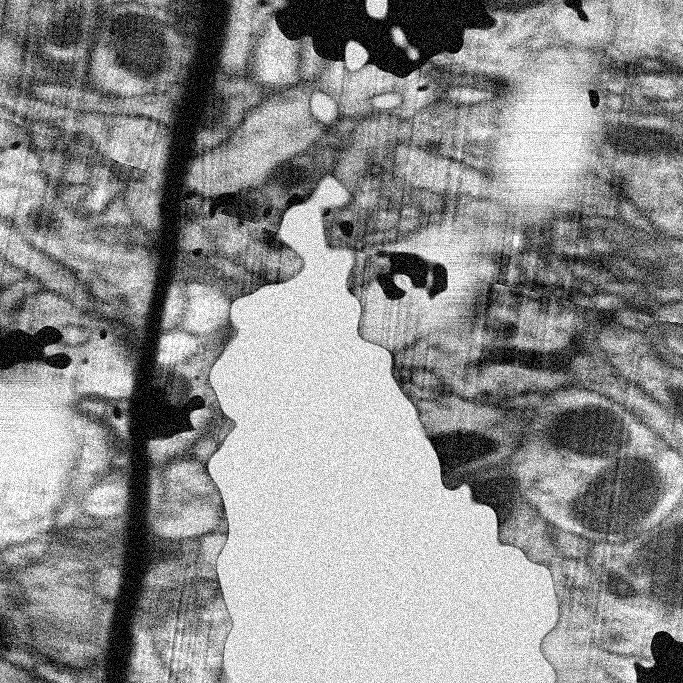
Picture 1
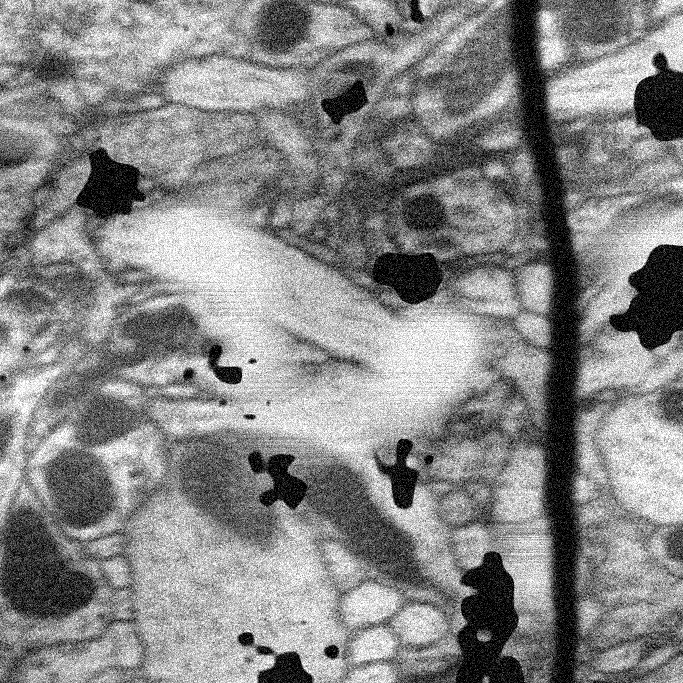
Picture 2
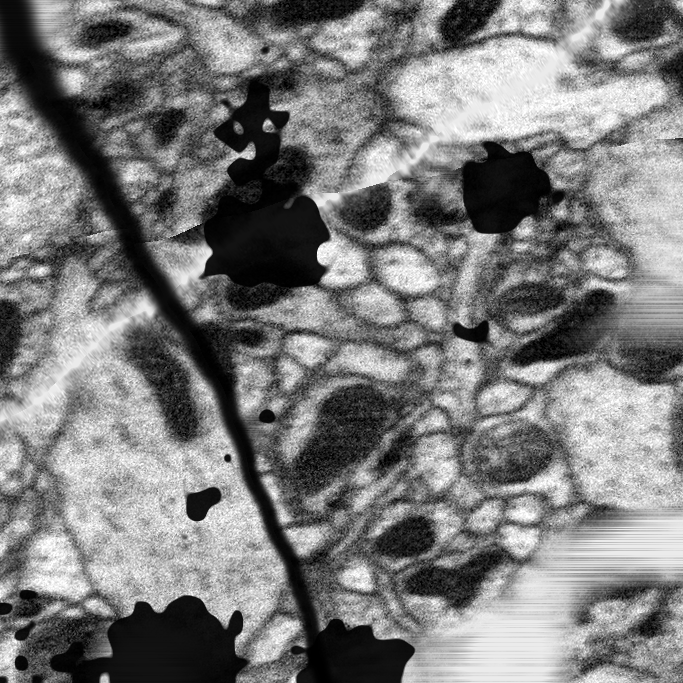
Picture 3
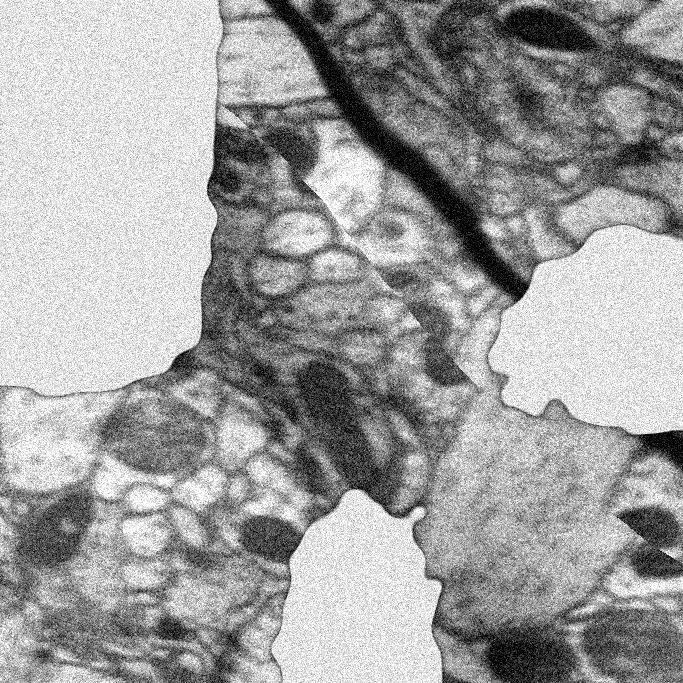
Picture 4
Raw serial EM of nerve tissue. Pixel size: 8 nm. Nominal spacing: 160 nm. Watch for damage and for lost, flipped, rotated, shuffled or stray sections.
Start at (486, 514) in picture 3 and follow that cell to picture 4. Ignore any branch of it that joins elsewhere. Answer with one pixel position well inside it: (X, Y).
(191, 529)

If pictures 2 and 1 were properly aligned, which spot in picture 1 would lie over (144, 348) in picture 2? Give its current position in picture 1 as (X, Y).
(555, 353)

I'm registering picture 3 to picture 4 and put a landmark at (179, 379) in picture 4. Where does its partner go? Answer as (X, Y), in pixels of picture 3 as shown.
(487, 393)

